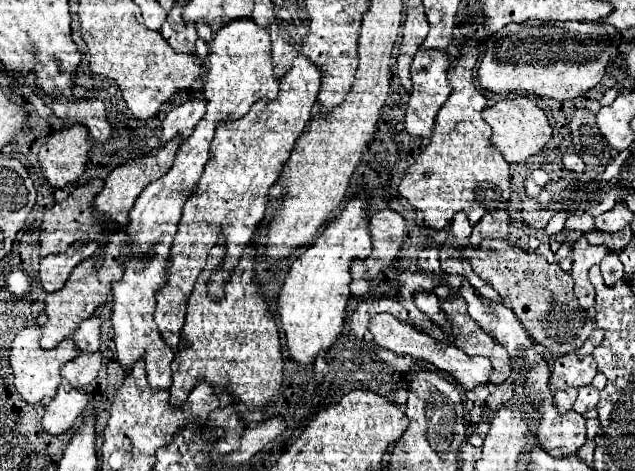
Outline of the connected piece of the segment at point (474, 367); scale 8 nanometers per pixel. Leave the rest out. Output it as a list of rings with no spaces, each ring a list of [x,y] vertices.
[[[378,313],[378,315],[374,315],[374,317],[370,319],[370,323],[368,323],[368,331],[372,333],[374,341],[376,341],[380,347],[384,347],[384,349],[388,349],[388,351],[392,351],[392,353],[396,353],[396,355],[412,355],[412,357],[416,357],[416,359],[424,359],[424,361],[432,363],[436,369],[454,375],[456,381],[458,381],[464,389],[474,389],[476,385],[488,383],[488,377],[490,377],[490,373],[492,373],[492,365],[490,365],[490,361],[488,361],[486,357],[468,357],[462,349],[450,347],[450,345],[440,343],[440,341],[436,341],[436,339],[432,339],[432,337],[420,333],[420,331],[414,331],[412,325],[398,321],[398,319],[392,317],[390,313]]]

